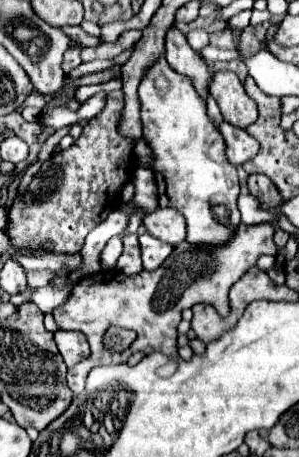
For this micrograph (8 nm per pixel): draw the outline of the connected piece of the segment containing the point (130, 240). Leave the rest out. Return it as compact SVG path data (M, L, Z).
M128 235L124 239L124 251L116 263L116 269L126 273L126 275L138 275L142 271L142 259L140 259L140 245L138 245L138 235Z

